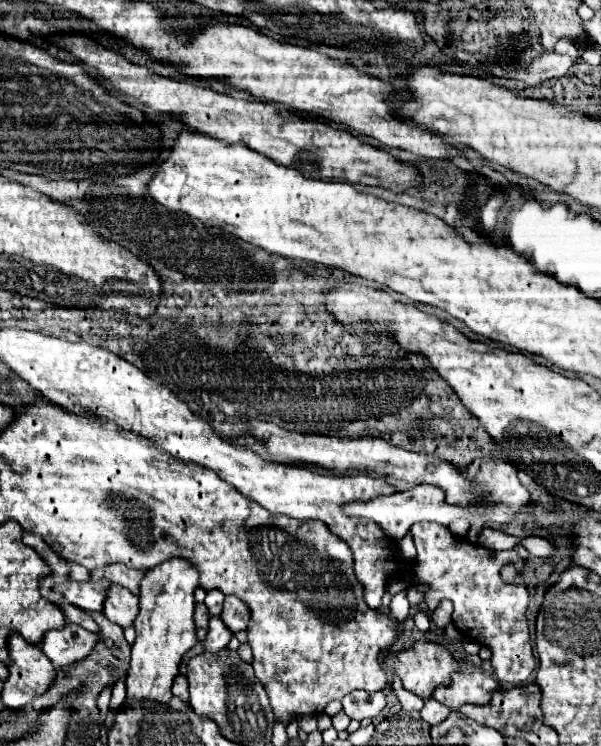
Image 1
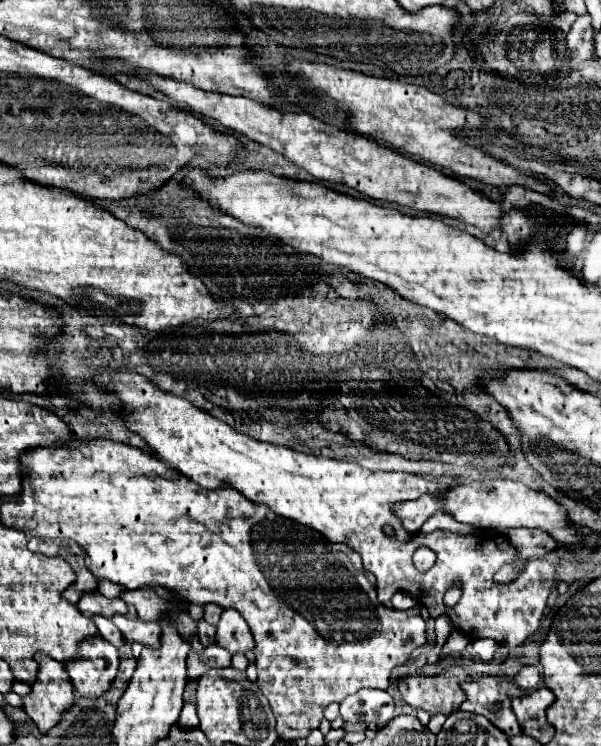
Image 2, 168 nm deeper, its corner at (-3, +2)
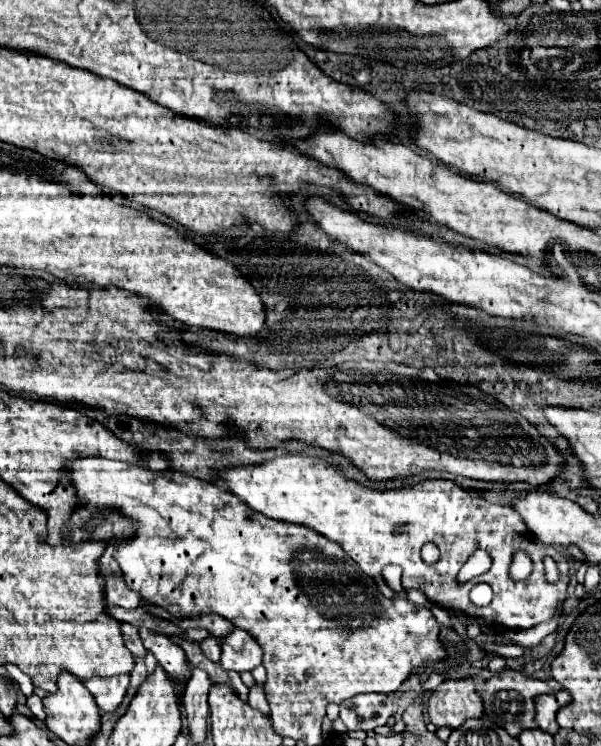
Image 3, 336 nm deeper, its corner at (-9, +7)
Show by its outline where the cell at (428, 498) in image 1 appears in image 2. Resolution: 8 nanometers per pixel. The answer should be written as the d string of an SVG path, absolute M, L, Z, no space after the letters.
M489 480L489 482L473 482L473 484L461 484L447 490L447 494L423 494L423 498L397 502L393 506L395 514L399 514L403 528L409 532L417 532L423 522L433 516L435 512L447 512L459 522L473 524L475 528L483 530L507 530L507 528L539 528L547 534L551 534L555 540L565 544L579 544L581 538L575 530L569 526L567 512L545 492L531 490L523 482L515 480Z

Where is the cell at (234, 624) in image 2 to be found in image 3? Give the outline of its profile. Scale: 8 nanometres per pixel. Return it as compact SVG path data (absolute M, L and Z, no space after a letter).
M235 629L229 637L225 637L221 641L221 649L221 667L225 671L253 671L263 661L263 651L257 641L241 629Z

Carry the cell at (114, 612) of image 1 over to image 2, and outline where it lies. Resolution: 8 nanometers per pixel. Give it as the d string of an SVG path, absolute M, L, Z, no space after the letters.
M113 614L111 622L121 630L125 640L129 642L141 642L147 646L159 646L159 624L151 620L131 620L125 614Z

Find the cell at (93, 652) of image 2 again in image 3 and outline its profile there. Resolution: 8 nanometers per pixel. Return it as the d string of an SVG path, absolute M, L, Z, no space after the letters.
M117 675L117 677L93 677L89 681L85 681L85 687L91 691L91 695L95 697L99 709L103 713L115 713L127 693L127 685L129 685L129 675Z

